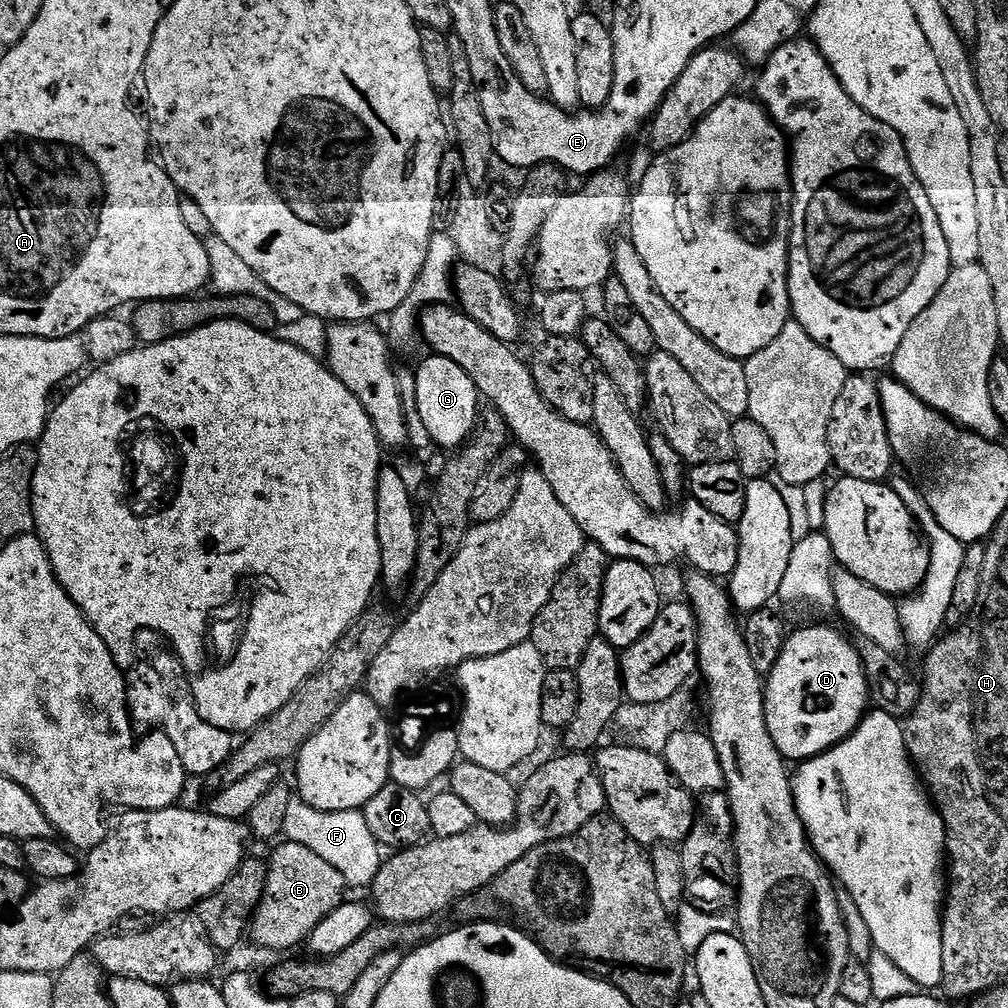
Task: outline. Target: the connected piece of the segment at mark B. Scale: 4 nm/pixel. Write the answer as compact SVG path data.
M287 842L277 843L276 846L272 857L266 860L266 890L256 913L252 915L250 940L272 952L288 952L299 944L301 947L314 926L318 926L318 922L322 922L322 918L326 918L326 914L333 912L338 905L345 903L346 885L342 874L338 874L330 862L318 858L314 850Z

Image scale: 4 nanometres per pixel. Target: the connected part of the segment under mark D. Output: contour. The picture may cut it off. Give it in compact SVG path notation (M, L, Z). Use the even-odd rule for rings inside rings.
M800 628L797 632L793 631L788 637L788 641L784 643L782 654L778 654L778 662L774 662L774 670L769 672L766 677L766 687L764 689L764 705L766 706L766 726L770 726L770 738L774 738L774 746L778 746L778 750L789 761L803 762L818 756L822 752L827 752L835 744L841 744L847 736L860 725L866 713L869 711L870 705L870 689L868 687L868 675L864 669L864 664L860 661L860 654L855 643L851 644L842 633L836 628Z

